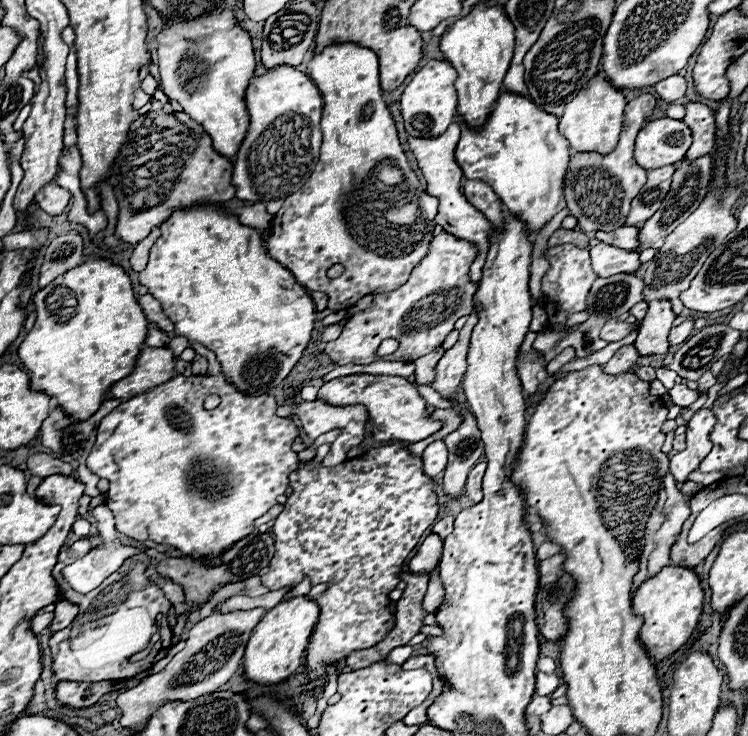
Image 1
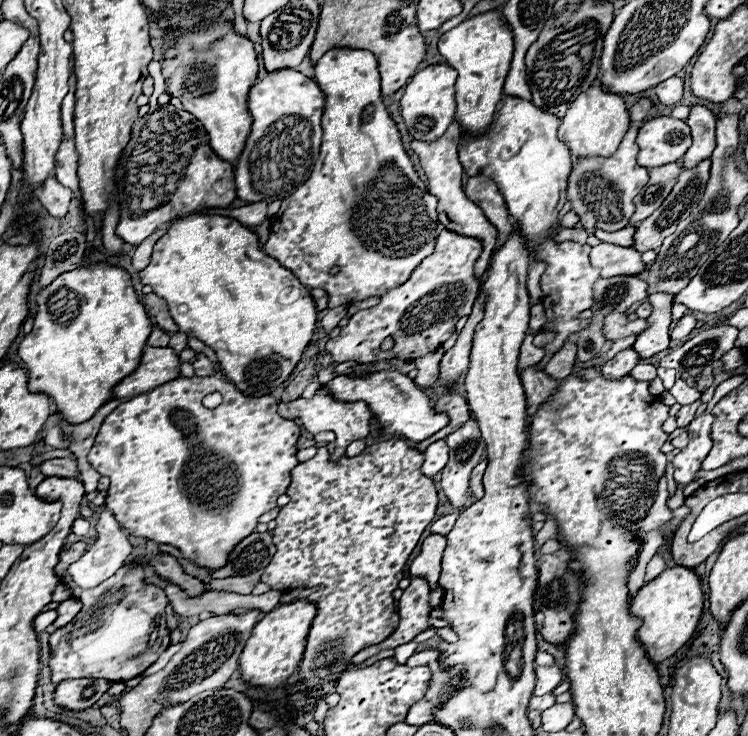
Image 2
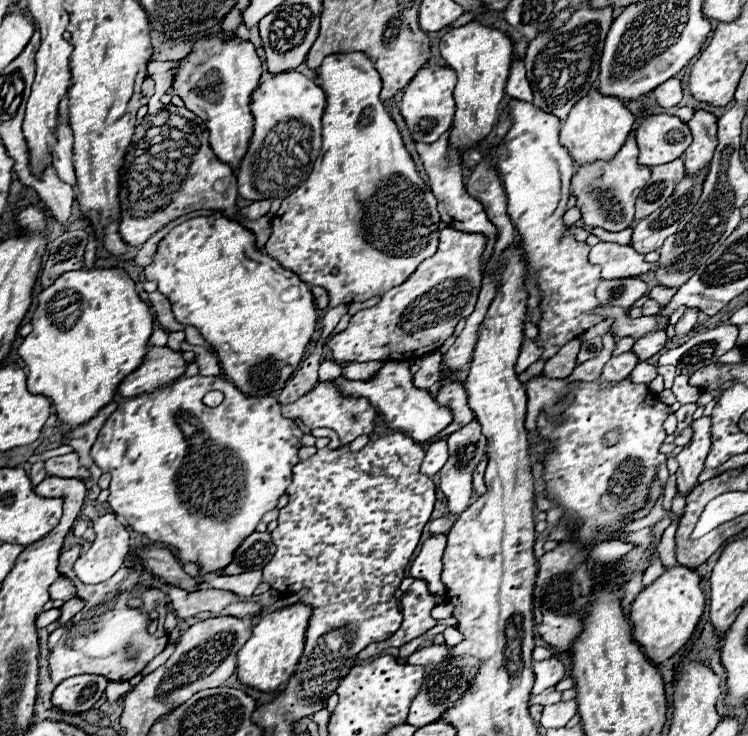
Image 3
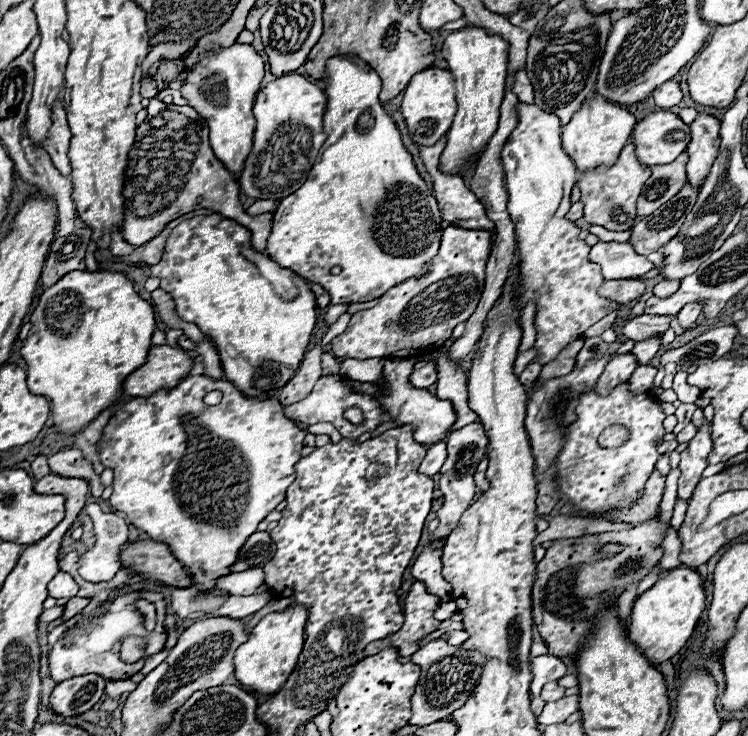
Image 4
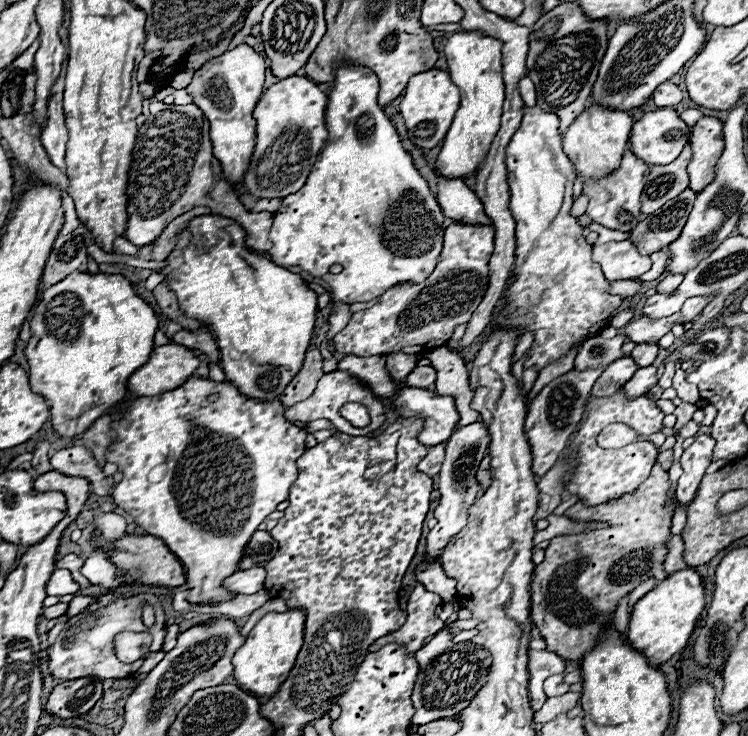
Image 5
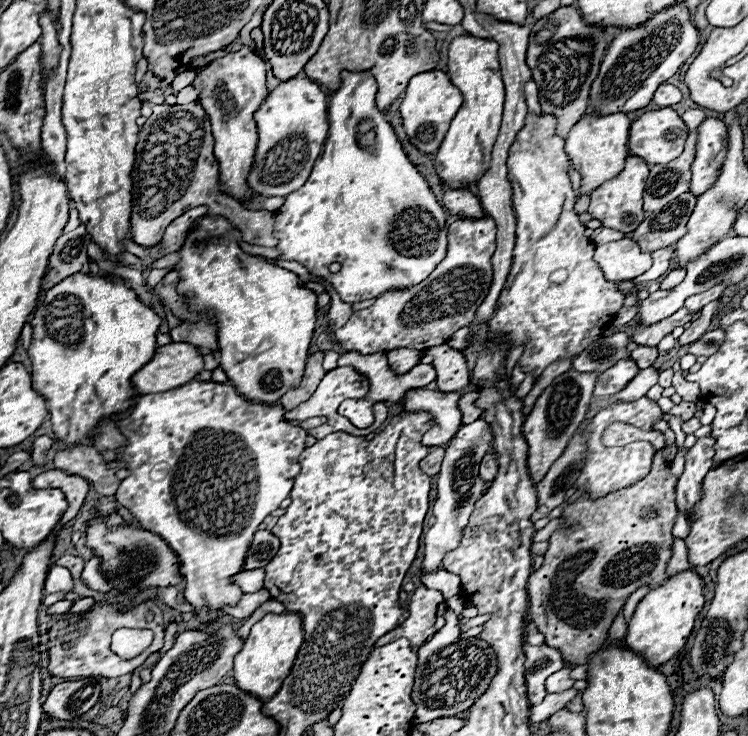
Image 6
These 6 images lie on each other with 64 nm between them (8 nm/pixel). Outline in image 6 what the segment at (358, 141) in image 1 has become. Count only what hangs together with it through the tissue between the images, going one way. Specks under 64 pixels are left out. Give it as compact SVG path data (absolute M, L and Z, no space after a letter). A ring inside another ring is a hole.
M344 70L340 74L342 78L342 84L340 88L330 96L330 106L328 106L328 122L330 122L330 130L328 130L328 138L326 138L326 144L324 144L324 150L322 150L322 156L316 160L314 168L312 168L312 174L308 178L308 182L286 196L286 202L284 206L278 210L276 214L276 224L274 224L274 238L278 238L278 250L280 250L280 256L278 260L294 260L294 262L300 262L302 266L306 266L314 276L322 276L324 280L328 280L334 290L340 294L340 298L348 304L354 304L354 302L362 302L362 300L370 300L370 298L378 298L380 294L388 292L388 290L398 290L398 288L408 288L408 286L416 286L420 284L424 278L428 278L428 274L432 274L432 270L438 266L438 262L444 258L446 254L446 246L448 246L448 240L446 240L446 212L444 208L438 204L436 196L432 194L428 182L420 176L420 172L416 170L416 166L410 162L410 158L406 156L406 152L402 150L402 144L398 142L398 136L394 132L394 128L390 126L390 122L384 118L384 112L380 112L376 108L376 92L378 92L378 84L376 84L376 78L368 72L368 70L362 70L362 72L348 72ZM332 262L340 262L342 264L342 270L332 274L328 270L328 266Z

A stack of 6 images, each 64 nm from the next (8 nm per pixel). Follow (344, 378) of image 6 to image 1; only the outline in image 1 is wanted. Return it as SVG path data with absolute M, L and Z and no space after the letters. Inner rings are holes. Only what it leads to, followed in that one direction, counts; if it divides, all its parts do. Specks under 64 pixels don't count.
M314 400L314 402L300 402L300 404L290 404L290 406L278 408L278 416L282 416L282 418L290 418L294 414L300 418L300 424L302 424L302 428L308 434L310 440L316 440L320 434L336 430L336 428L342 430L342 434L330 446L330 452L324 456L322 466L330 468L330 466L336 466L338 462L344 462L348 450L358 446L364 440L364 426L366 426L366 420L368 420L368 412L360 404L356 404L356 406L330 406L330 404L324 404L320 400Z

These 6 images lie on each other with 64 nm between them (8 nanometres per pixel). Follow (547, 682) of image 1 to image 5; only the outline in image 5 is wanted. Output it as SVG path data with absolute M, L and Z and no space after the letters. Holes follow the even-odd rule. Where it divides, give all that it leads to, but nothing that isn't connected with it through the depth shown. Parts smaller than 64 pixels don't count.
M530 650L528 656L530 656L530 662L528 662L528 672L530 672L530 684L528 684L530 704L532 704L534 710L540 710L544 706L544 702L546 702L546 696L544 696L544 690L542 690L544 680L548 676L562 674L566 666L564 666L564 660L558 654L552 654L548 650L542 650L542 652Z

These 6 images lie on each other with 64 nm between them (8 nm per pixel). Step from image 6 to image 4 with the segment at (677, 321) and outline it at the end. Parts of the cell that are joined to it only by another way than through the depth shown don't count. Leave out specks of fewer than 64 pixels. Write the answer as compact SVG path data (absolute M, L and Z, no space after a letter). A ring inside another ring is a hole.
M642 314L642 316L636 316L636 318L626 318L618 332L624 336L624 338L630 338L634 342L640 342L644 338L652 338L656 334L664 334L668 328L670 328L670 316L648 316L648 314Z

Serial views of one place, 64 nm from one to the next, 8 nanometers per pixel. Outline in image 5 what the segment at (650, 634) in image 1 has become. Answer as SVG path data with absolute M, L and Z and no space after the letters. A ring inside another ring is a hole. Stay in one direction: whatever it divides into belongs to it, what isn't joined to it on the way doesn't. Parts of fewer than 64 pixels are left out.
M692 568L678 570L634 604L626 638L648 658L652 666L658 666L686 646L690 634L694 632L696 620L704 610L704 604L704 586L698 572Z

